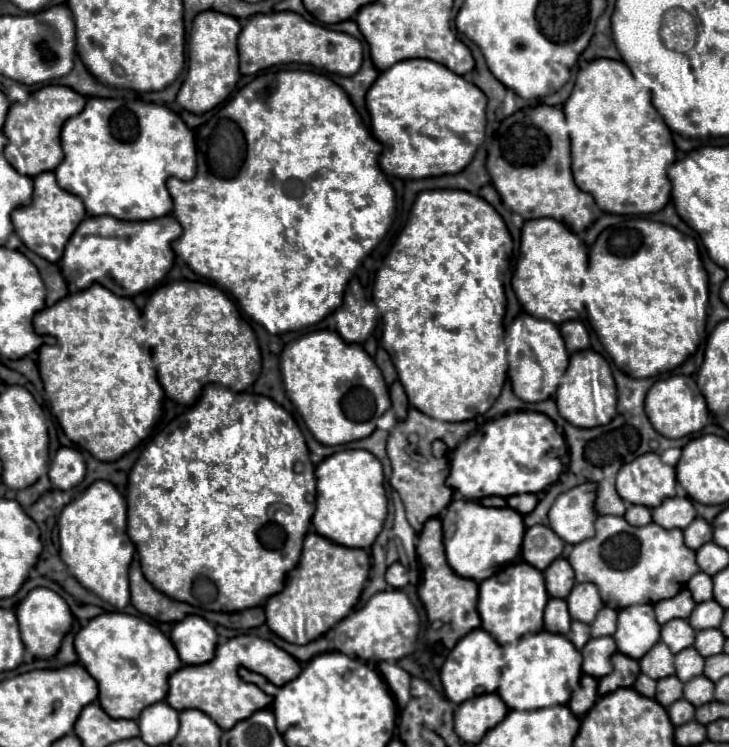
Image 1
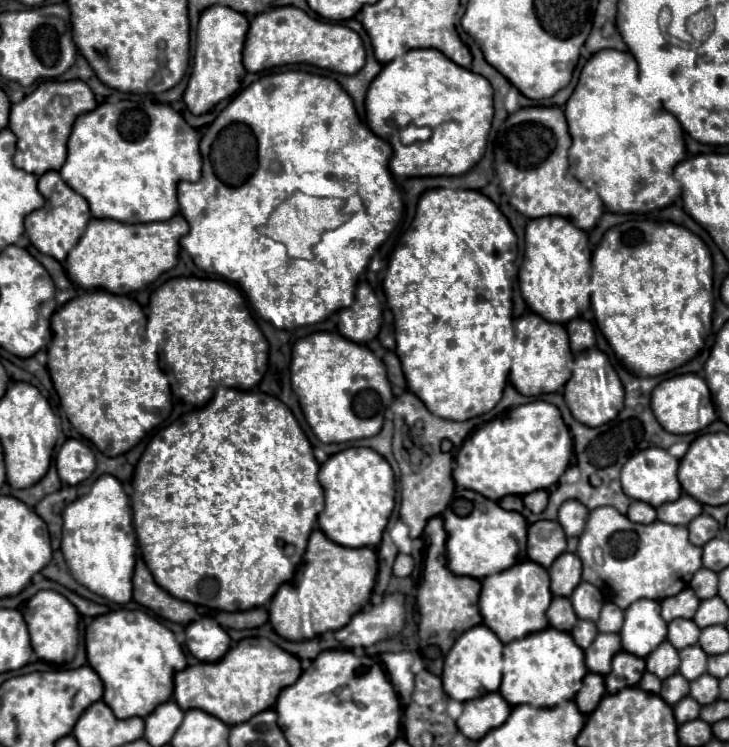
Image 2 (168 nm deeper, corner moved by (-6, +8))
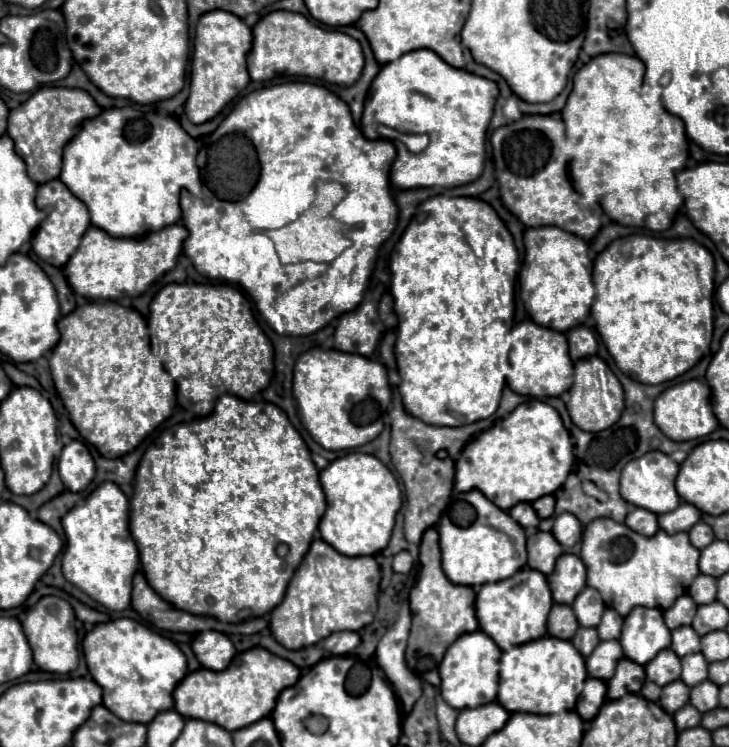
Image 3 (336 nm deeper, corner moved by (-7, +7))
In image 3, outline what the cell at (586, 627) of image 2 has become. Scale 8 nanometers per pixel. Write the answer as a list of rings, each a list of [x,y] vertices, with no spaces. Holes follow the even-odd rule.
[[[580,628],[572,638],[572,644],[576,646],[576,650],[580,650],[580,654],[584,654],[584,656],[592,654],[592,650],[598,646],[598,642],[600,642],[600,638],[598,638],[596,628]]]

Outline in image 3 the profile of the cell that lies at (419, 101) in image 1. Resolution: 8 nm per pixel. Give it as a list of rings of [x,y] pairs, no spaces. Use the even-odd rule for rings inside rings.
[[[412,50],[380,68],[368,90],[360,124],[362,134],[374,140],[378,138],[378,126],[384,124],[398,132],[430,136],[428,148],[418,154],[408,152],[400,142],[396,144],[398,154],[390,172],[392,188],[456,188],[474,182],[482,174],[486,130],[498,96],[494,84],[488,78],[446,64],[432,50]]]

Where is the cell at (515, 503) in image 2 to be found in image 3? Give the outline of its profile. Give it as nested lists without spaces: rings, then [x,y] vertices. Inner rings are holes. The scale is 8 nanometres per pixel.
[[[520,502],[516,504],[512,510],[508,510],[508,514],[512,518],[516,518],[516,522],[520,522],[522,528],[536,528],[540,524],[540,518],[538,514],[534,512],[532,504],[526,504],[526,502]]]

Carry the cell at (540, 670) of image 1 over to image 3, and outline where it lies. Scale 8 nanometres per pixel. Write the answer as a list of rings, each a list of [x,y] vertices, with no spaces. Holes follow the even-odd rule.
[[[544,636],[502,654],[500,660],[500,690],[498,702],[508,712],[528,714],[558,714],[562,710],[574,710],[582,684],[588,678],[582,654],[560,638]]]

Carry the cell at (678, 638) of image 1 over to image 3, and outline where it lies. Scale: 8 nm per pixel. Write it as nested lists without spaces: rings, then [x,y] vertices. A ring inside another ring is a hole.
[[[680,626],[672,630],[672,646],[670,646],[680,658],[686,654],[700,652],[700,636],[692,630],[692,626]]]

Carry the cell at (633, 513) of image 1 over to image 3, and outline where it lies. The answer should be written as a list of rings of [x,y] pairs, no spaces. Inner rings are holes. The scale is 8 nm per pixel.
[[[634,508],[626,516],[626,526],[636,530],[638,534],[644,534],[644,536],[652,536],[660,528],[658,520],[656,520],[656,514],[652,514],[650,510],[644,510],[644,508]]]

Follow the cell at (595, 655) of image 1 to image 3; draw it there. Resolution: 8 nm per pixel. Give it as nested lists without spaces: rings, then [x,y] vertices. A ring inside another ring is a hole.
[[[606,640],[596,646],[596,650],[586,658],[586,670],[588,676],[608,680],[614,674],[616,662],[622,658],[622,646],[618,640]]]

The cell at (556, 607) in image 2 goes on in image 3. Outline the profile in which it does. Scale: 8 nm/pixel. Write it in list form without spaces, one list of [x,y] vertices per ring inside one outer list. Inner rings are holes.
[[[554,604],[548,616],[548,634],[570,640],[576,630],[578,630],[578,622],[572,608],[566,604]]]

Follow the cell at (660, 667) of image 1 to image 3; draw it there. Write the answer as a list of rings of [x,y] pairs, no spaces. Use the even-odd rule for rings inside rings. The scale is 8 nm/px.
[[[666,648],[658,652],[656,658],[644,666],[644,670],[648,680],[656,682],[658,686],[666,686],[668,682],[674,682],[680,678],[680,658]]]

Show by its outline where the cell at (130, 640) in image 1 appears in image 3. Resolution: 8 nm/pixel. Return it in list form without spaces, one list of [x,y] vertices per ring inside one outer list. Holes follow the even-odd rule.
[[[118,618],[98,624],[86,634],[84,656],[90,676],[104,690],[104,706],[126,722],[148,724],[160,710],[172,710],[172,690],[188,674],[186,656],[170,640],[146,624]]]

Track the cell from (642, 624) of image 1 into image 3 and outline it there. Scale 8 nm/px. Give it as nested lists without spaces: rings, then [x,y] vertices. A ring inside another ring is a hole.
[[[634,608],[624,618],[624,630],[620,636],[620,644],[626,658],[632,662],[640,662],[640,666],[648,664],[660,650],[670,646],[670,630],[664,626],[662,610],[658,608]]]

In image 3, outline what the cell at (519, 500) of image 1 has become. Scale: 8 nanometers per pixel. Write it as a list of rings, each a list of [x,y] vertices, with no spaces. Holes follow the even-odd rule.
[[[550,494],[550,496],[538,498],[538,500],[532,504],[532,508],[536,510],[536,514],[538,514],[540,518],[550,518],[550,516],[554,514],[554,504],[556,504],[556,500],[554,500],[554,496]]]

